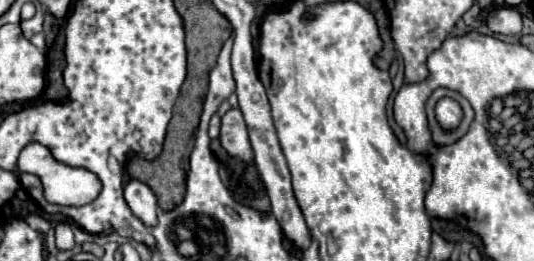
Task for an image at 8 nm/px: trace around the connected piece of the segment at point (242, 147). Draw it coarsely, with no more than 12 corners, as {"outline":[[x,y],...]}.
{"outline":[[229,110],[221,122],[221,146],[251,164],[253,152],[243,114]]}

